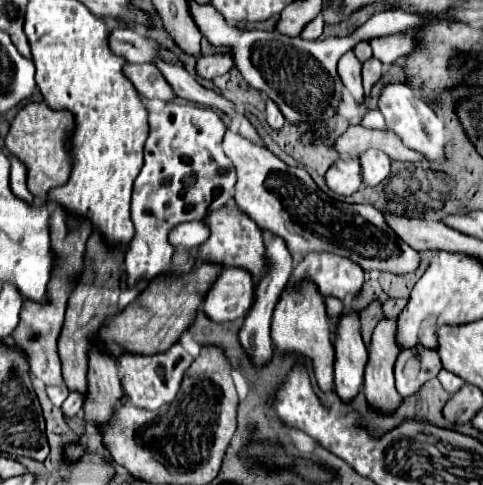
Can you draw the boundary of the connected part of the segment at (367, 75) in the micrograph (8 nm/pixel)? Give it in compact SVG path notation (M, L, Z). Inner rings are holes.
M372 56L368 61L362 65L362 83L364 88L364 95L368 96L372 86L381 77L383 69L382 63Z

